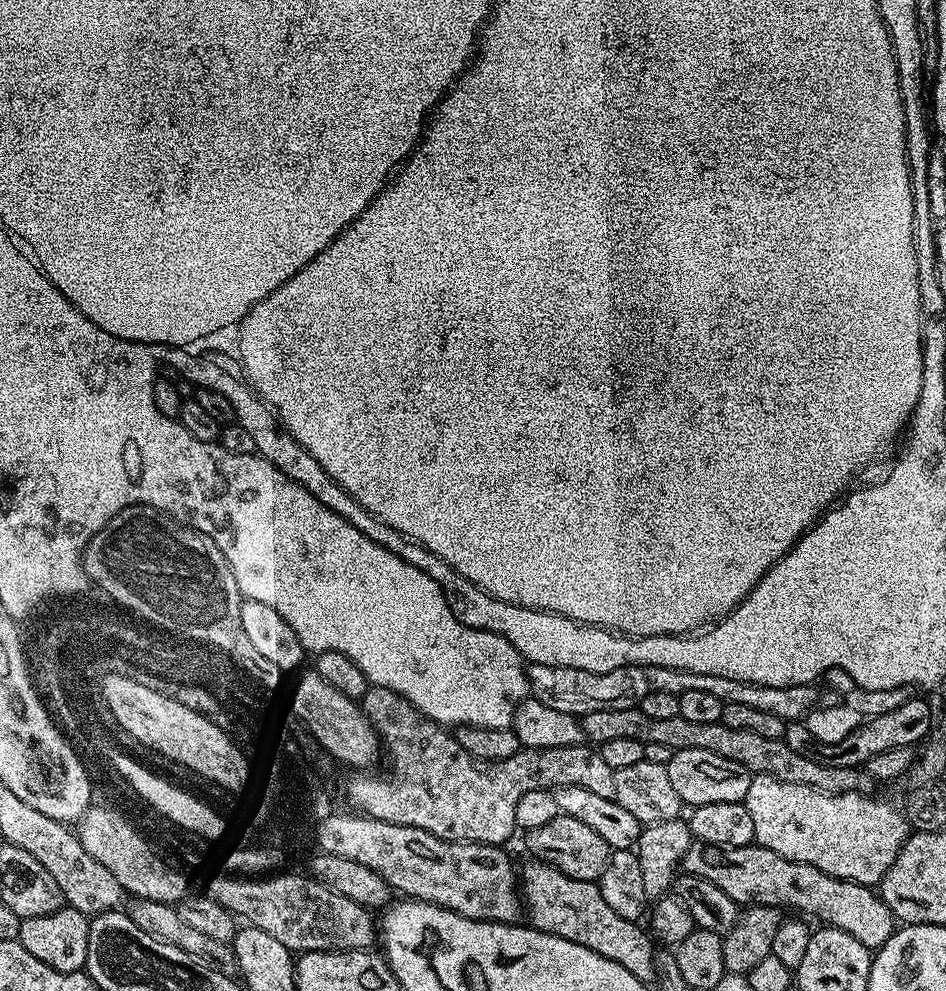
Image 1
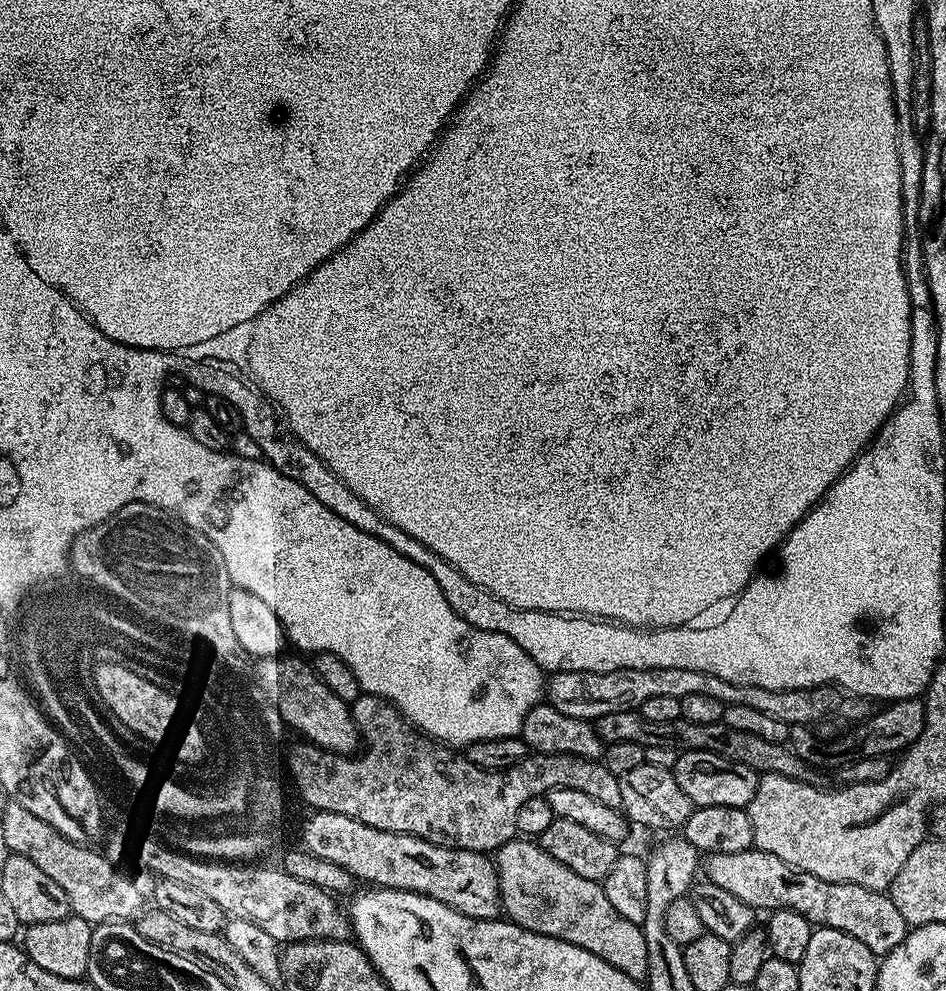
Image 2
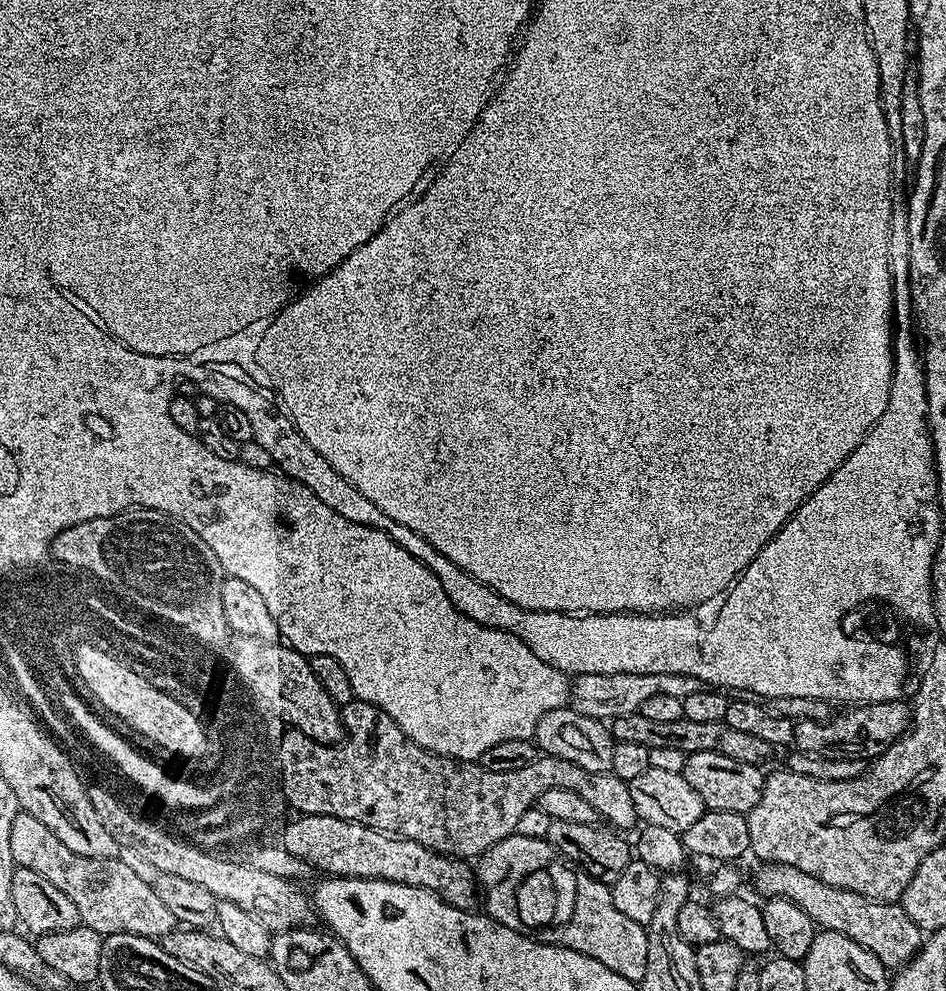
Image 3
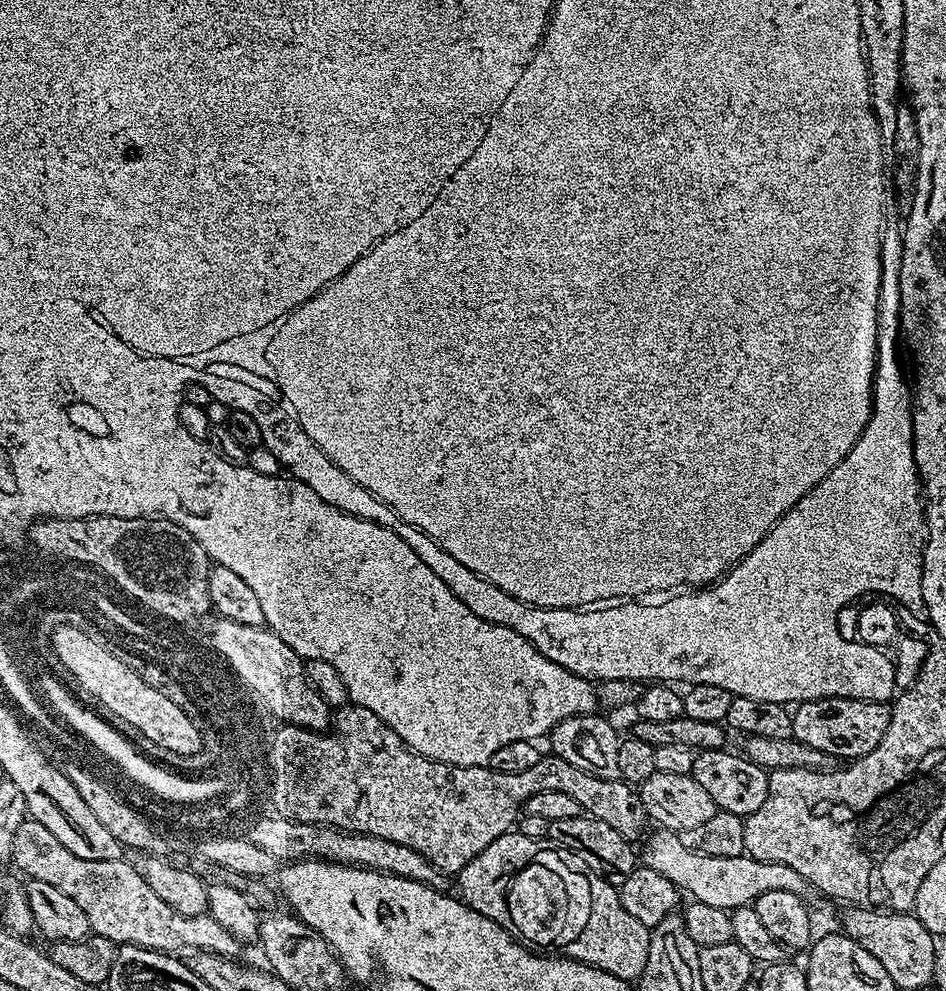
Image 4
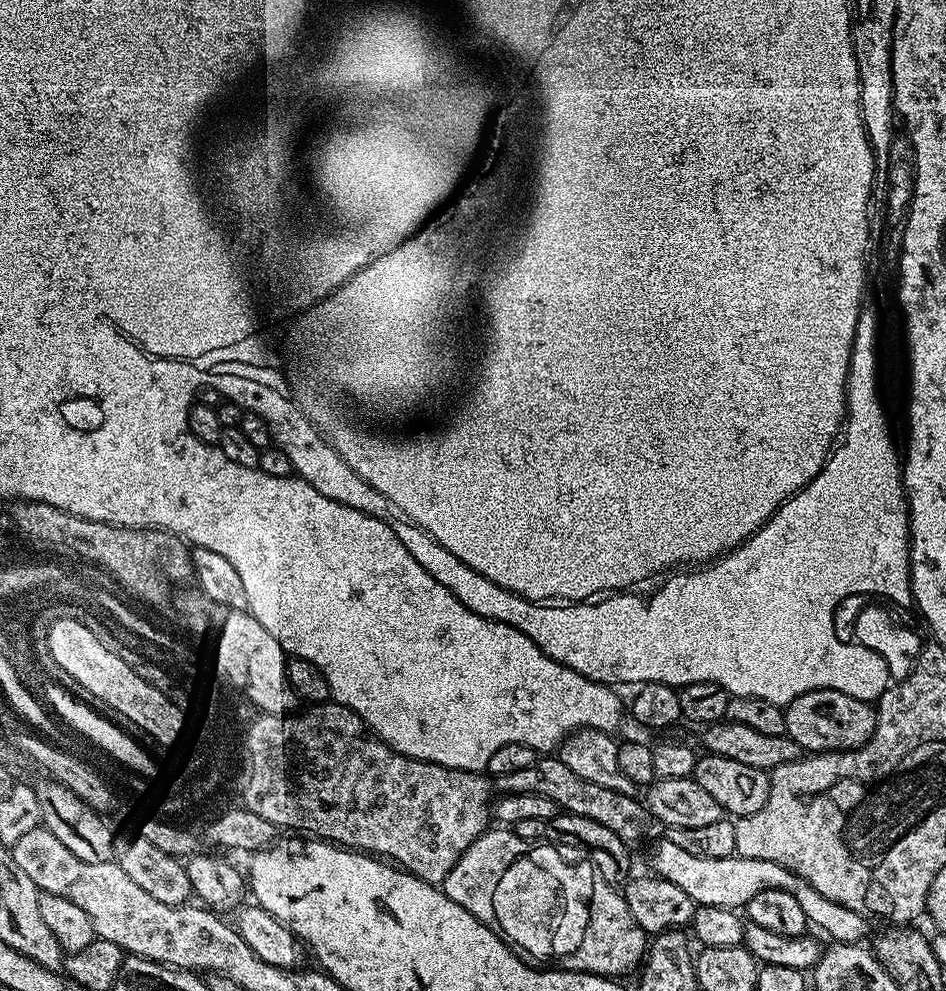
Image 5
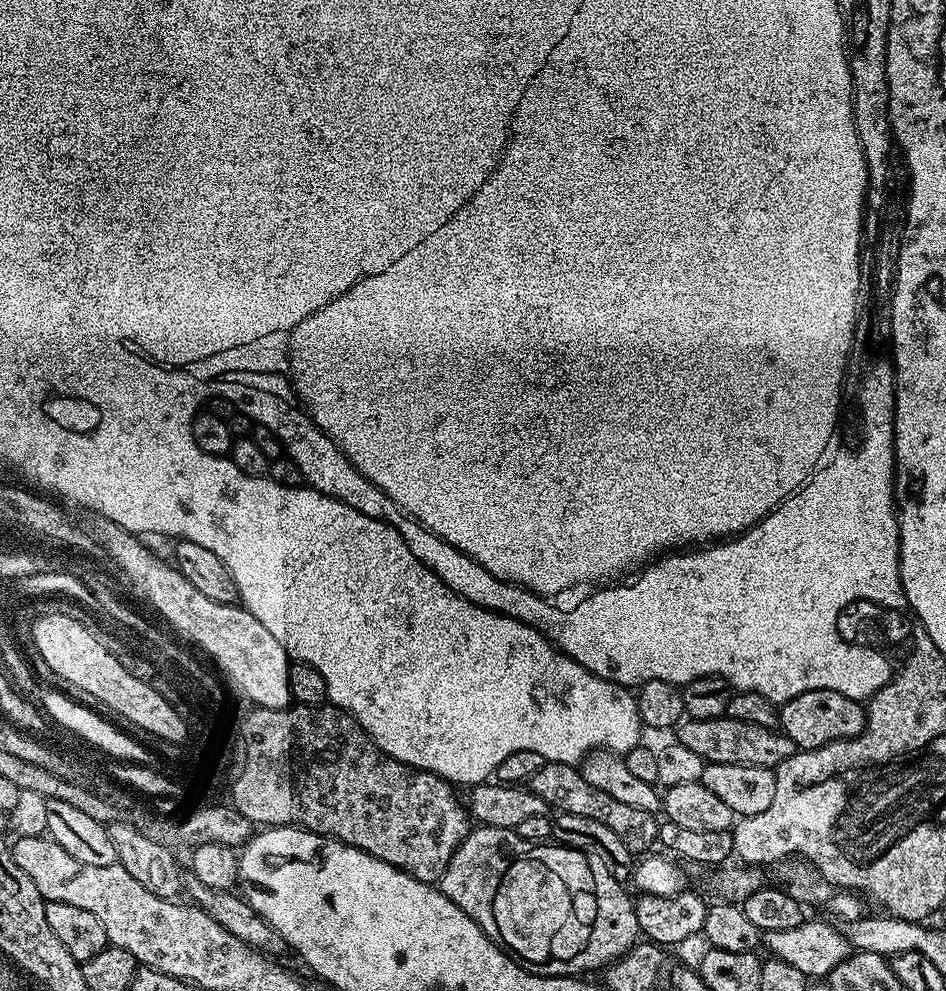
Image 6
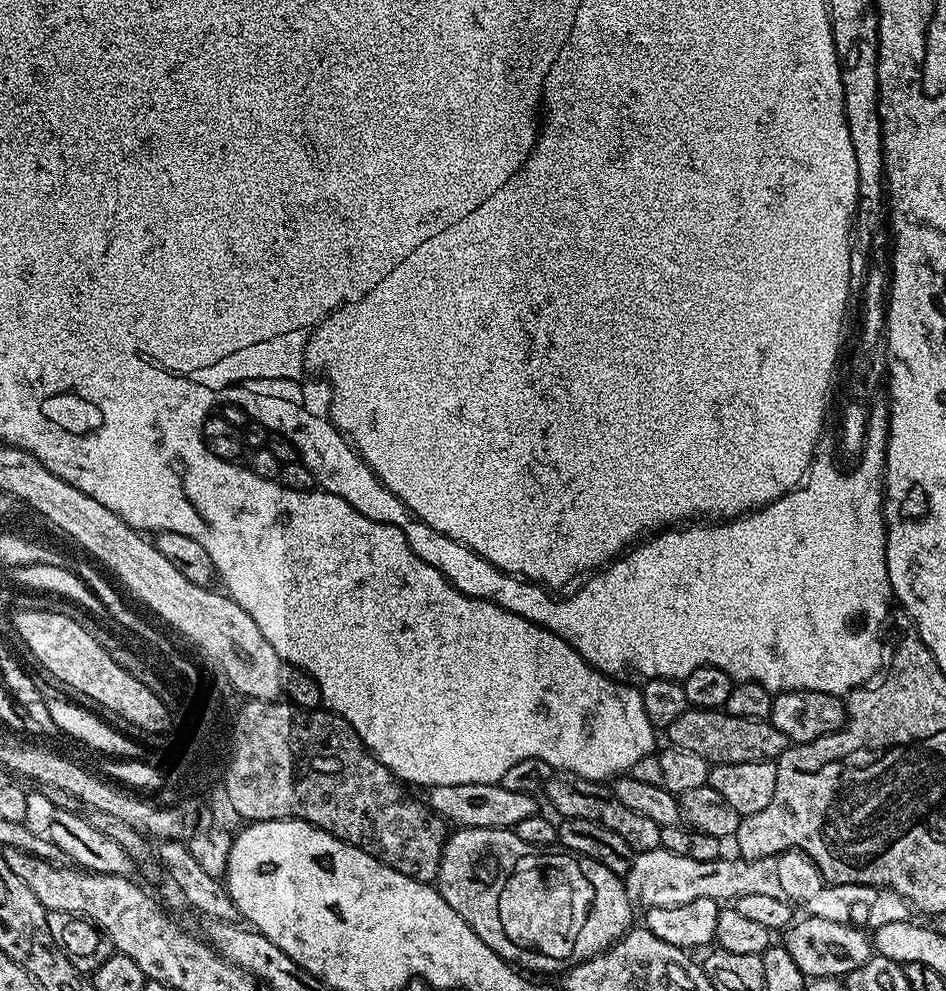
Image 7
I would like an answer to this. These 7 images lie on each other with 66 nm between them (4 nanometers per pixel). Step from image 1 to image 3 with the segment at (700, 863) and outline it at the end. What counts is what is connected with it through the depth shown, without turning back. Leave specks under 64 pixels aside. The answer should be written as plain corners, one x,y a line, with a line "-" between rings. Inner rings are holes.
764,862
759,867
756,872
756,888
761,892
761,897
777,896
794,902
806,910
806,914
810,914
812,921
821,929
846,934
846,938
870,950
870,954
874,954
874,958
878,958
878,962
882,962
885,968
899,969
920,948
922,929
904,913
899,903
871,900
862,894
854,894
854,890
835,888
810,874
802,874
802,870
794,870
794,866

